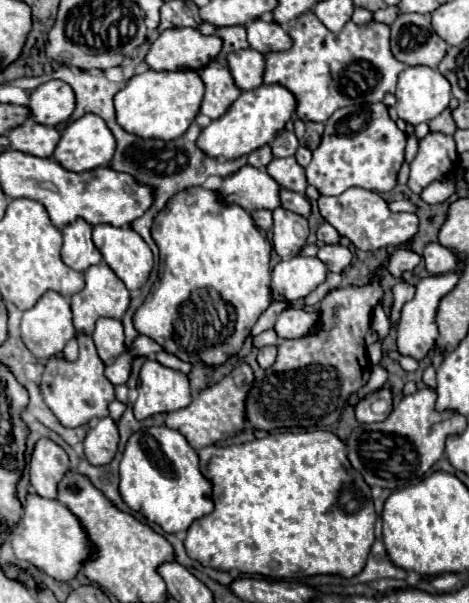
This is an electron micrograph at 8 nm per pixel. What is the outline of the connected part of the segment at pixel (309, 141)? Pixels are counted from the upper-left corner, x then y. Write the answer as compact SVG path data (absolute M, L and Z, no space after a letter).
M294 119L294 133L296 133L300 145L304 145L308 149L316 149L320 145L322 131L324 131L322 123L308 123L302 119Z

